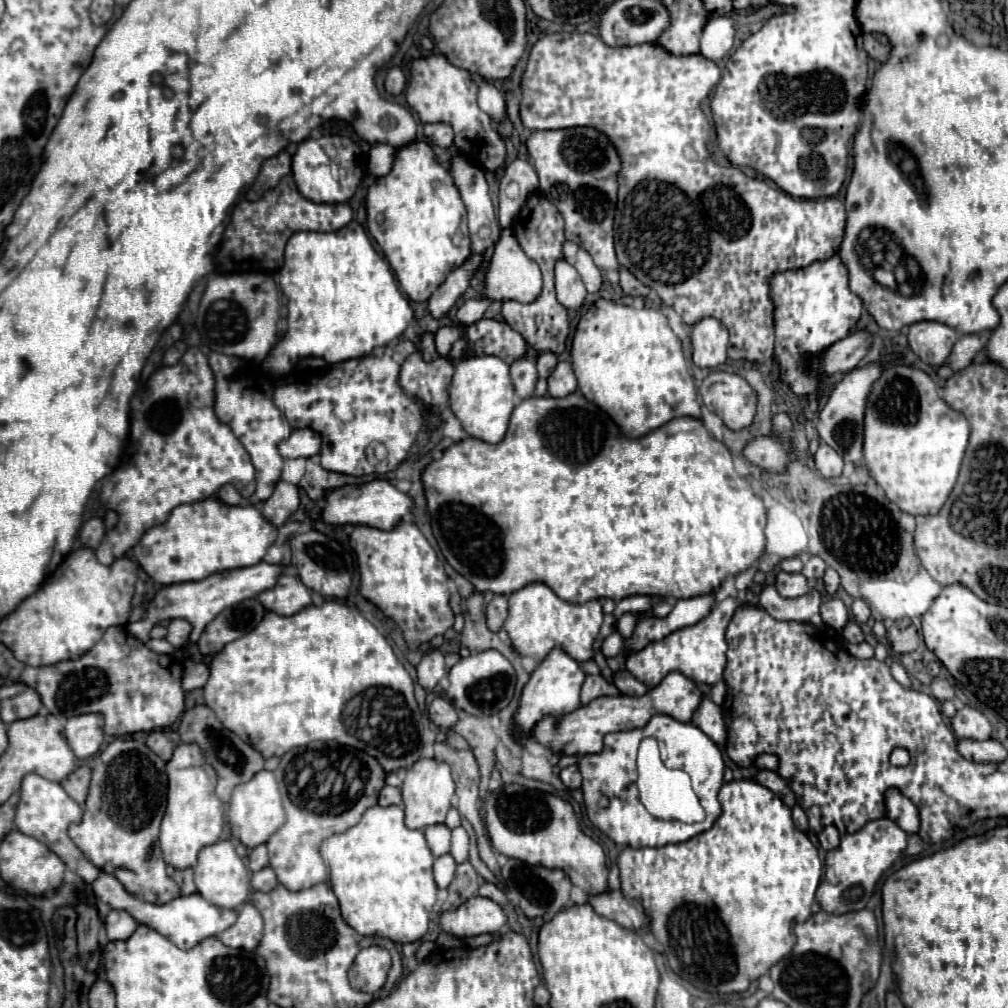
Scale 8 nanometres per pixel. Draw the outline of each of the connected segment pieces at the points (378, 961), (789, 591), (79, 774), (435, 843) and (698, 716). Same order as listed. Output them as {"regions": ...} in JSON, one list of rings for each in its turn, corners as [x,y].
{"regions":[[[[371,946],[363,950],[357,956],[355,964],[351,966],[351,972],[349,972],[351,986],[367,992],[379,990],[385,984],[389,966],[391,966],[391,956],[385,948]]],[[[783,570],[775,578],[775,588],[783,598],[803,596],[803,594],[809,592],[807,578],[803,578],[803,574],[789,574],[789,572],[783,572]]],[[[79,766],[75,772],[71,772],[65,780],[61,780],[61,786],[67,790],[67,794],[83,806],[89,790],[89,780],[91,780],[91,770],[89,766]]],[[[445,824],[427,826],[423,832],[425,832],[427,844],[429,844],[429,848],[435,856],[449,854],[449,850],[451,850],[451,830]]],[[[709,696],[701,698],[701,704],[695,710],[691,722],[699,722],[699,726],[703,726],[703,730],[707,730],[707,734],[711,734],[711,738],[715,738],[717,746],[725,744],[727,730],[725,730],[721,708]]]]}

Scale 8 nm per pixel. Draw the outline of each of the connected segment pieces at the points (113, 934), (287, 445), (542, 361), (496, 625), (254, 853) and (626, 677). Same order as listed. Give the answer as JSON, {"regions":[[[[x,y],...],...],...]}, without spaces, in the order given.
{"regions":[[[[111,910],[107,914],[105,928],[109,940],[127,940],[135,932],[137,922],[125,910]]],[[[311,428],[293,430],[293,434],[279,444],[279,454],[283,458],[311,458],[319,454],[319,434],[315,434]]],[[[543,352],[543,354],[539,354],[539,358],[537,358],[539,378],[547,378],[555,366],[557,366],[557,356],[555,356],[553,352]]],[[[495,596],[487,604],[487,626],[489,626],[489,630],[499,632],[505,618],[507,618],[507,598],[505,596]]],[[[263,844],[263,846],[253,848],[253,850],[251,850],[251,854],[249,854],[249,868],[251,868],[253,872],[257,872],[257,870],[263,870],[263,868],[267,868],[267,866],[269,866],[267,846]]],[[[627,670],[615,672],[613,674],[613,684],[625,696],[643,696],[647,692],[647,686],[643,682],[639,682],[637,678],[633,678]]]]}

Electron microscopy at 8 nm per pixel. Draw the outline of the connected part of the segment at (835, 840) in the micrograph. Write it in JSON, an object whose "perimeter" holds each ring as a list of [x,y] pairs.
{"perimeter":[[[827,826],[821,834],[819,834],[819,844],[825,850],[833,850],[839,846],[839,830],[835,826]]]}

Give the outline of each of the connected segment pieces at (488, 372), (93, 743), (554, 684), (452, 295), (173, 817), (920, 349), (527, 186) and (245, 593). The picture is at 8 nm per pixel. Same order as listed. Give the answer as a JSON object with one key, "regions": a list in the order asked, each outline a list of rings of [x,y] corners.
{"regions":[[[[469,356],[459,360],[449,386],[449,408],[469,436],[485,442],[501,442],[507,432],[511,410],[515,408],[509,364],[505,364],[499,356]]],[[[81,714],[69,718],[65,724],[65,734],[71,750],[77,758],[93,756],[103,742],[103,716],[101,714]]],[[[555,646],[547,654],[547,658],[537,666],[537,670],[531,674],[529,682],[525,684],[519,700],[519,710],[515,714],[515,724],[521,728],[521,732],[529,734],[535,722],[539,722],[539,718],[543,718],[545,714],[563,716],[565,712],[577,710],[581,706],[579,692],[583,682],[585,682],[585,672],[581,664],[575,658],[571,658],[561,646]]],[[[471,254],[461,266],[457,266],[447,276],[447,280],[437,288],[437,292],[429,300],[429,312],[433,314],[433,318],[445,316],[453,308],[457,298],[469,288],[471,278],[481,270],[483,260],[485,260],[483,254]]],[[[179,744],[173,750],[171,760],[165,766],[167,770],[167,810],[161,822],[161,850],[167,864],[185,870],[195,864],[199,850],[205,844],[217,842],[223,830],[223,802],[215,796],[217,774],[207,764],[201,746],[197,744]]],[[[917,322],[909,328],[911,350],[931,366],[945,364],[959,334],[941,322]]],[[[513,160],[499,178],[499,224],[511,226],[527,198],[539,190],[539,180],[527,160]]],[[[259,562],[255,566],[235,568],[235,570],[227,570],[221,574],[213,574],[213,576],[207,576],[205,580],[199,580],[199,582],[181,582],[181,584],[165,586],[149,600],[147,618],[149,620],[169,620],[169,618],[187,620],[193,626],[189,644],[195,644],[199,634],[203,632],[203,626],[207,622],[211,622],[211,618],[215,618],[215,614],[219,614],[219,610],[225,610],[227,606],[233,606],[233,604],[243,602],[247,598],[255,598],[259,592],[269,590],[271,586],[275,586],[281,572],[283,572],[281,566]]]]}

